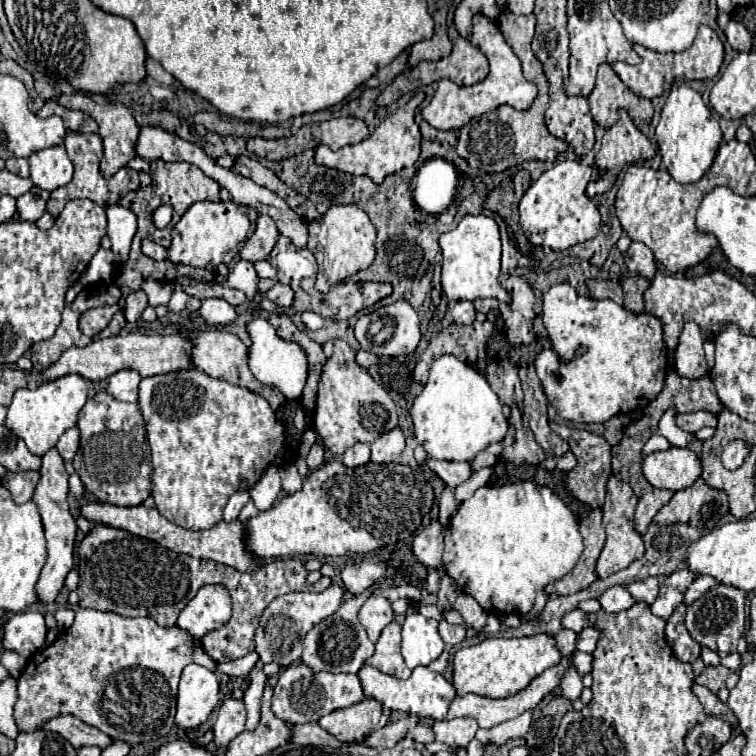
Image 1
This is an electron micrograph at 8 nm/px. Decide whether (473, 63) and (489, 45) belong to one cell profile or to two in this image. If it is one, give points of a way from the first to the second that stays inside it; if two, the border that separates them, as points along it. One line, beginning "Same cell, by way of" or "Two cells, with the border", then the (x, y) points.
Two cells, with the border (441, 80), (448, 78), (459, 86), (474, 86), (485, 80), (489, 75), (490, 66), (487, 57), (479, 50), (479, 47), (471, 44), (468, 37)

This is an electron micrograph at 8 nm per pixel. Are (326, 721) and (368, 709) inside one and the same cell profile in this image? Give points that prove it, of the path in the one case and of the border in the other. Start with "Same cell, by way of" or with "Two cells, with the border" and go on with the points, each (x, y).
Same cell, by way of (348, 727)

